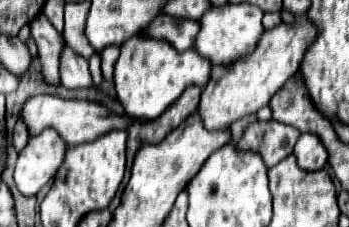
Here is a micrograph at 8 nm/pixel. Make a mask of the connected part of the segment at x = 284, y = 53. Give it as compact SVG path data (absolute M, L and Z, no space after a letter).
M297 16L293 24L281 22L279 26L265 30L251 54L239 58L231 66L213 66L211 80L203 88L199 114L207 130L225 130L241 116L255 114L259 108L267 106L271 96L299 70L299 64L317 38L317 28L307 20L307 16Z

